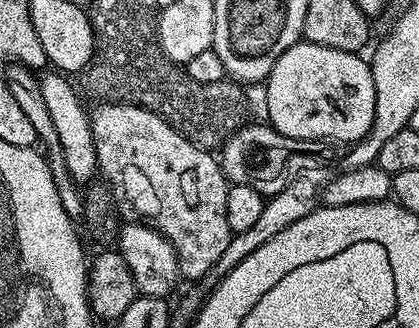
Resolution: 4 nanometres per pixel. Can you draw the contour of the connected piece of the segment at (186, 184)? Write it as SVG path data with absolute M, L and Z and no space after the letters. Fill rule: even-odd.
M100 101L96 110L90 111L91 131L93 132L93 144L97 148L97 160L99 161L99 174L102 181L110 187L110 192L116 203L122 209L127 209L131 216L134 216L140 222L146 222L152 226L157 232L161 232L173 244L173 248L177 252L177 260L179 261L179 273L184 279L187 278L203 278L208 273L214 271L221 252L225 252L225 248L229 245L232 232L227 223L225 216L225 200L227 199L227 187L229 185L227 177L223 174L223 168L220 159L214 153L199 149L185 136L181 136L170 124L165 121L160 114L154 114L151 110L146 110L144 106L131 106L125 102L109 102Z

